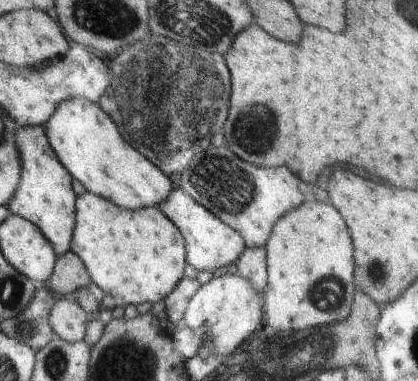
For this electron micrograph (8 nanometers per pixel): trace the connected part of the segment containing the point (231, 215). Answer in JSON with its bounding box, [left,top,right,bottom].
[181,146,331,247]

